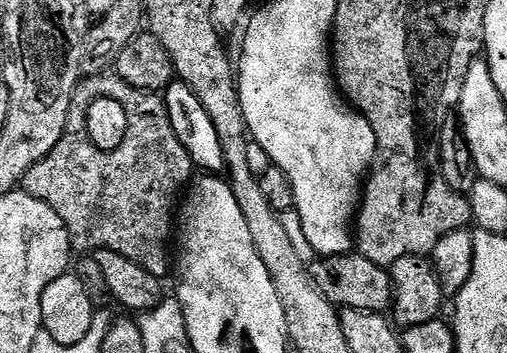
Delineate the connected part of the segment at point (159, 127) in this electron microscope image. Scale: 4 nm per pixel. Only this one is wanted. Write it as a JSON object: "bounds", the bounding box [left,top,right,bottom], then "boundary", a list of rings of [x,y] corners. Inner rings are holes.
{"bounds":[23,74,194,277],"boundary":[[[116,74],[88,76],[78,83],[77,90],[73,93],[73,101],[69,107],[69,124],[65,128],[63,138],[59,138],[55,150],[51,150],[47,158],[31,166],[24,178],[23,190],[27,195],[39,198],[39,202],[47,202],[47,206],[51,206],[51,210],[55,210],[55,214],[63,218],[69,231],[70,245],[76,251],[78,248],[81,254],[96,254],[100,248],[111,250],[115,254],[123,254],[123,258],[143,266],[143,270],[151,274],[168,277],[168,272],[169,275],[171,272],[169,235],[172,232],[174,235],[175,232],[175,209],[187,185],[194,179],[193,159],[187,154],[183,142],[175,138],[167,106],[158,93],[135,90],[127,86],[127,82],[123,82]],[[97,99],[117,99],[127,112],[127,134],[123,144],[114,152],[97,149],[88,137],[88,106],[90,101]]]}

